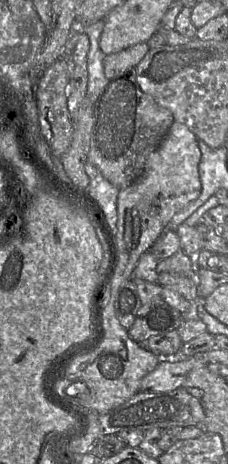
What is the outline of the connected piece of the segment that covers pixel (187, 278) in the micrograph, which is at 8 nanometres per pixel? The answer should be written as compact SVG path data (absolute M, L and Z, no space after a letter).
M182 250L174 255L159 260L157 265L158 284L178 292L189 302L197 298L199 276L194 265L194 257L189 257Z

